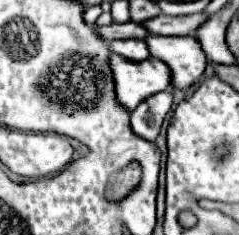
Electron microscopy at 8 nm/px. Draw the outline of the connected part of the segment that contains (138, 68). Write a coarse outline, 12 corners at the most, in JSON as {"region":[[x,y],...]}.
{"region":[[111,56],[117,100],[135,110],[171,88],[163,60]]}

